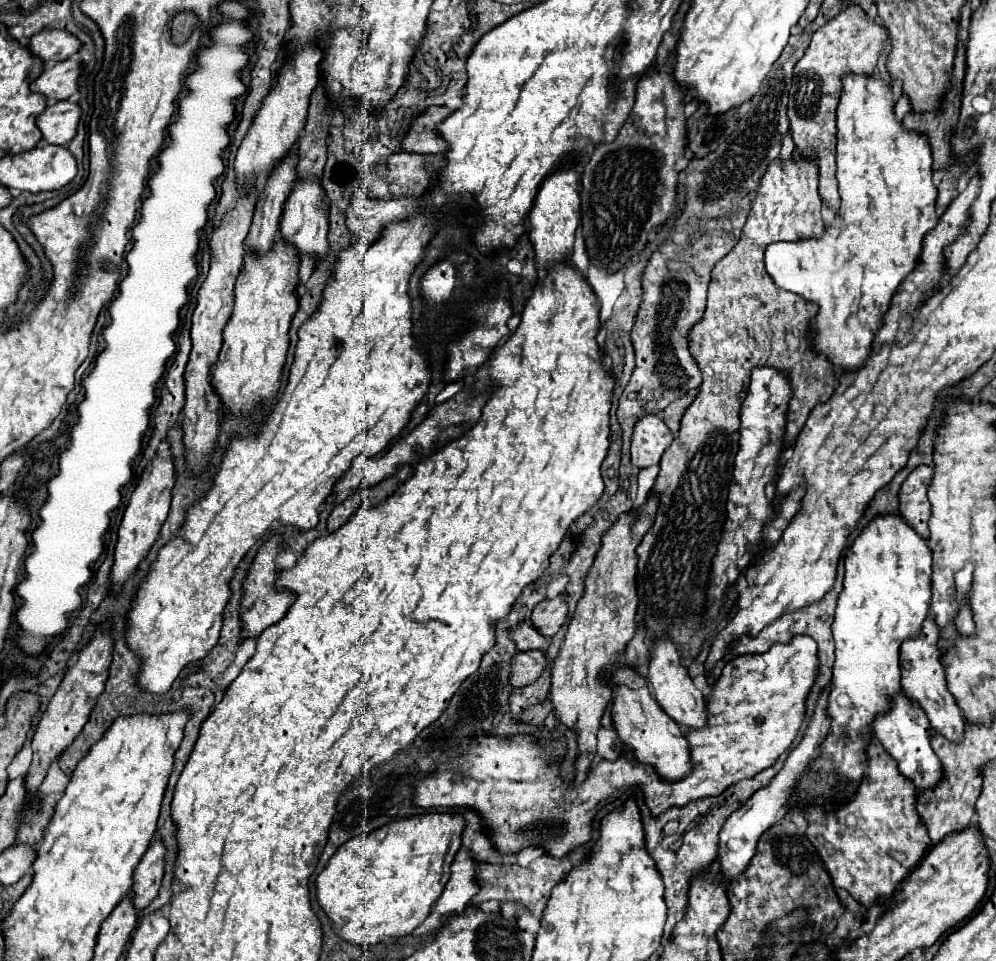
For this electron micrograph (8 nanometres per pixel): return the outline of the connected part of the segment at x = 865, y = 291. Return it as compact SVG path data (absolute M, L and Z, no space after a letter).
M847 74L843 78L843 94L837 106L837 182L839 182L839 194L841 194L841 208L839 214L835 218L835 222L831 224L829 232L825 230L825 234L815 240L799 240L799 242L775 242L765 250L765 270L771 276L771 280L775 282L777 288L781 290L789 290L799 294L801 298L805 298L807 302L813 302L819 310L817 316L813 316L809 320L809 330L813 330L813 334L809 334L809 342L813 344L811 348L817 354L823 354L833 366L839 366L843 372L851 372L857 370L859 366L865 364L865 360L871 356L871 344L873 338L879 330L879 326L883 324L883 316L891 306L891 298L893 294L899 290L901 282L915 272L913 268L917 268L921 252L923 252L923 238L927 232L931 232L937 226L937 214L935 214L935 198L937 198L937 188L933 184L933 170L931 170L931 150L929 150L929 142L925 142L925 138L921 138L921 134L917 132L909 132L905 130L893 114L893 92L891 86L887 86L883 80L879 78L869 78L869 76L859 76L859 74Z

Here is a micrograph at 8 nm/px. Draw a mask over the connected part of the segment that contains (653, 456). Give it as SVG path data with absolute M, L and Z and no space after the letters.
M643 416L633 430L631 438L631 462L637 468L649 468L659 464L663 452L671 446L673 434L659 416Z

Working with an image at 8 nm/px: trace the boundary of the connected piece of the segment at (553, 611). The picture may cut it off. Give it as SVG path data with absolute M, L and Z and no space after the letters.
M561 594L557 598L553 598L553 600L539 602L535 606L533 614L531 614L531 622L533 622L533 626L537 626L541 630L541 634L551 638L565 624L567 616L569 616L567 596Z

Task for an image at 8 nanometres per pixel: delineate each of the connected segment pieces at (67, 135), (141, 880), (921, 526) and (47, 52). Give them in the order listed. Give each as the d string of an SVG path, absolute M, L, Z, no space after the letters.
M49 102L47 110L37 118L37 126L43 134L43 140L57 146L69 144L77 134L81 114L83 110L77 102Z
M157 838L157 842L153 842L145 852L141 866L137 866L137 882L133 884L133 894L129 894L137 898L137 906L147 908L157 896L165 874L165 856L167 848L161 842L161 838Z
M919 466L909 474L909 478L903 482L899 490L901 516L923 540L929 540L927 520L931 514L931 504L927 498L927 490L931 486L931 480L933 480L933 468Z
M43 30L35 34L29 42L33 54L41 56L47 68L79 54L81 46L81 40L67 30Z

